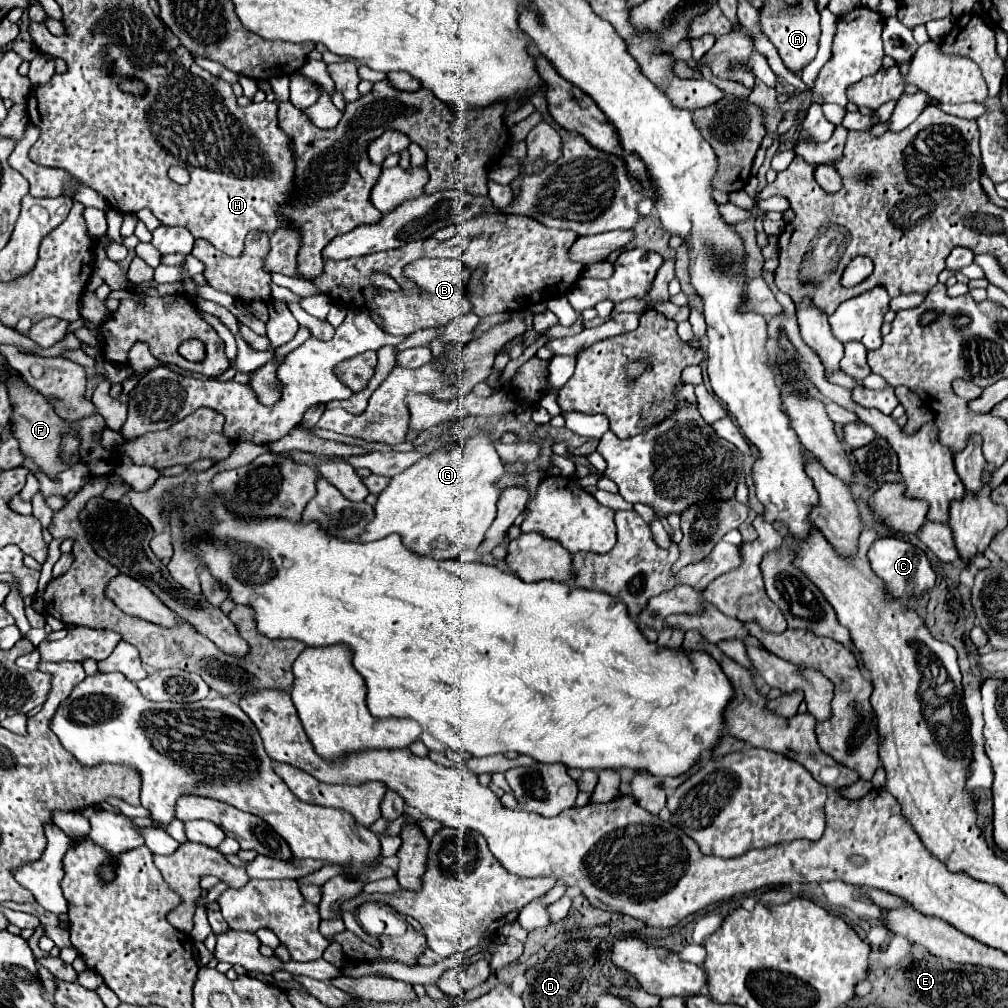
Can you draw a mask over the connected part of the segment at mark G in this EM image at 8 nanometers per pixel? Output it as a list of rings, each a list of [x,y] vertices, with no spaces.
[[[486,434],[474,436],[454,448],[440,448],[390,478],[390,484],[378,494],[374,520],[356,542],[364,544],[388,534],[400,534],[404,548],[434,560],[452,560],[474,552],[496,518],[500,492],[494,482],[502,474],[504,464]]]

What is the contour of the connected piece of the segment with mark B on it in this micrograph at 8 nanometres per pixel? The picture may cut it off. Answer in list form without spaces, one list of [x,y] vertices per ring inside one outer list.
[[[420,258],[404,266],[404,276],[418,284],[422,294],[400,294],[390,290],[380,290],[376,300],[372,302],[374,312],[384,318],[384,330],[394,336],[408,336],[420,328],[430,326],[446,326],[450,320],[458,318],[460,314],[470,312],[470,302],[466,300],[466,286],[470,278],[470,270],[462,266],[460,260],[432,260]]]

